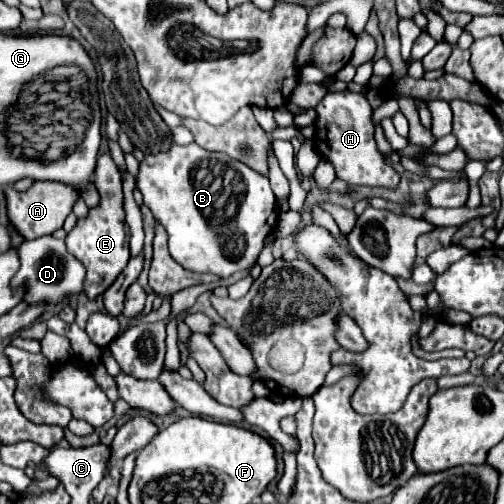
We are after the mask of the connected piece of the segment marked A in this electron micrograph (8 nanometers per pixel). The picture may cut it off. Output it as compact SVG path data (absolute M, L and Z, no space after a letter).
M35 182L25 192L17 192L15 188L9 186L3 190L3 194L5 194L5 202L7 202L7 218L25 240L33 240L37 236L53 234L55 230L59 230L63 226L67 214L71 212L73 202L79 196L79 192L75 188L69 188L59 182Z

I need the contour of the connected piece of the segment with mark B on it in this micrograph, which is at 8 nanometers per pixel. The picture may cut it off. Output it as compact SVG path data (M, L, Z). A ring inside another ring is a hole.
M195 142L187 146L171 144L167 152L145 154L139 164L137 188L155 220L167 230L171 256L191 272L211 272L229 278L231 274L249 268L257 262L257 256L263 250L263 240L277 222L277 200L267 176L247 168L247 164L227 154L207 152Z

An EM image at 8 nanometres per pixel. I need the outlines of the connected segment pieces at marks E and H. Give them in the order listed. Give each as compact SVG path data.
M109 154L99 156L93 182L101 194L101 200L95 208L89 208L85 218L77 218L75 228L65 238L67 250L73 256L77 256L87 268L83 292L89 298L97 298L99 294L103 294L113 284L113 280L119 276L119 272L127 266L127 260L129 260L129 226L125 222L121 174Z
M329 92L317 104L317 134L313 142L317 152L333 162L337 176L349 184L393 188L399 182L399 172L385 164L383 154L375 146L371 110L367 92Z

